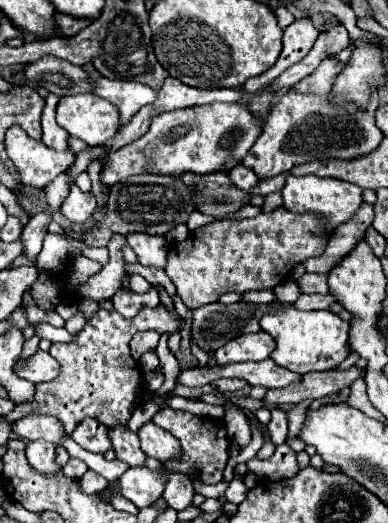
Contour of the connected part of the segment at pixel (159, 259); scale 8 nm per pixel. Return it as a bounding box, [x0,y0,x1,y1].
[127,235,169,269]

